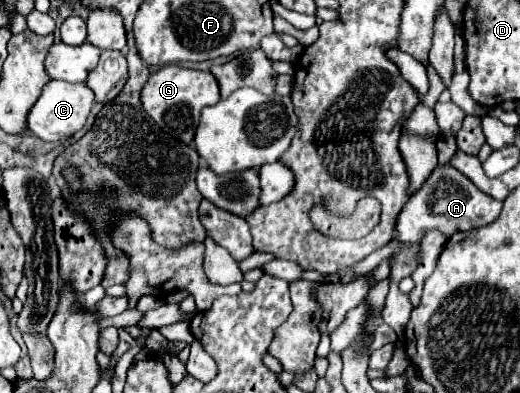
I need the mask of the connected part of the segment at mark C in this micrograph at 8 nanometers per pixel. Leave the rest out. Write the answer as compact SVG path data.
M51 80L43 88L35 106L31 108L31 112L27 116L27 126L35 136L39 136L47 142L69 138L85 126L85 120L91 112L93 102L95 102L95 94L87 84L71 84L71 82L63 82L63 80Z

